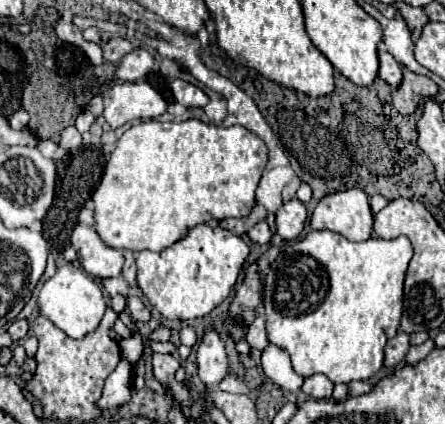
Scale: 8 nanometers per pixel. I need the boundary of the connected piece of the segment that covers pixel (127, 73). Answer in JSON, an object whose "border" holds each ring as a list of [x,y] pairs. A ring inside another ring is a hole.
{"border":[[[135,48],[133,52],[125,54],[121,64],[117,66],[115,78],[125,82],[135,82],[141,76],[145,76],[153,66],[153,56],[145,48]]]}

